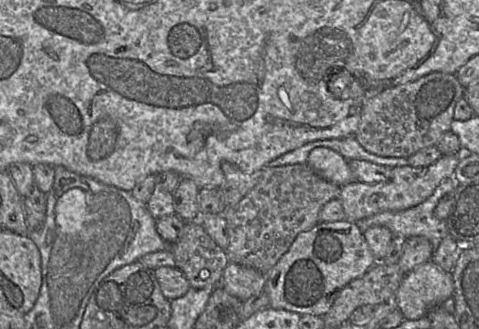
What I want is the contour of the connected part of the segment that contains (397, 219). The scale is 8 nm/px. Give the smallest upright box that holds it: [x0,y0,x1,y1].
[355,177,457,252]

